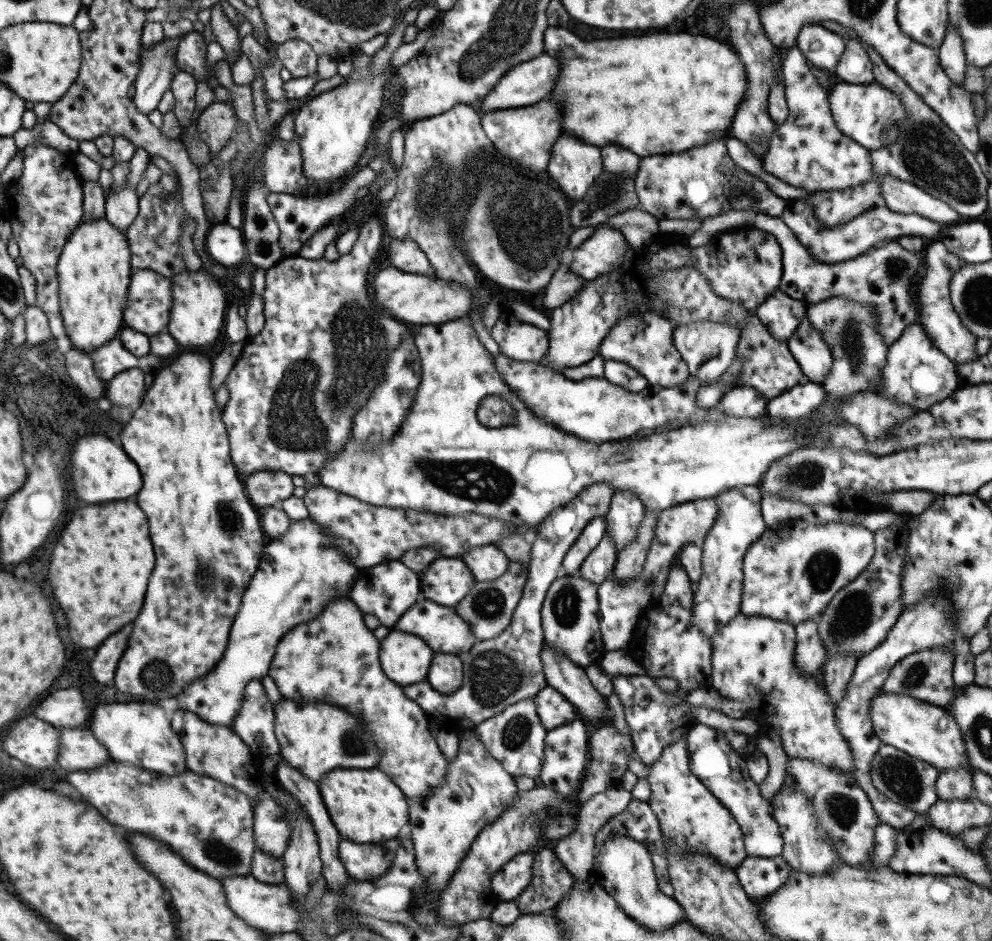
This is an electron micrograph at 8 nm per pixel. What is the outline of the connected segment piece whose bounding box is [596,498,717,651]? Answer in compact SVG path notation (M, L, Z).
M713 498L685 502L664 509L656 516L654 535L648 546L641 573L625 583L613 581L611 574L604 582L596 585L598 612L601 615L598 623L605 651L625 650L627 645L638 637L642 624L641 610L644 610L649 602L657 600L669 570L676 564L679 549L685 543L693 543L701 548L704 536L715 518L717 518L717 505Z

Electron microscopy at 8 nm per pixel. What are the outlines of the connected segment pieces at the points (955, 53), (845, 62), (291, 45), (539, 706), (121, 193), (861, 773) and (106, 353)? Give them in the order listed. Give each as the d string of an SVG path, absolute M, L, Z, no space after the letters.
M947 28L943 40L936 50L938 61L943 72L949 77L954 87L962 86L966 60L964 57L963 43L957 30Z
M854 37L845 41L843 52L832 71L843 83L865 86L874 81L868 54Z
M300 40L284 42L276 46L275 56L293 79L308 77L316 72L317 55L306 42Z
M546 684L532 699L536 706L537 717L546 731L578 718L574 706L552 686Z
M125 181L118 191L111 191L104 197L104 217L121 232L133 222L138 213L138 197L135 189Z
M936 588L922 596L917 604L903 610L897 617L895 624L887 632L873 650L865 653L856 660L852 675L849 677L846 690L841 700L834 705L836 727L840 735L850 748L854 762L854 780L856 785L865 792L871 803L873 812L877 815L878 822L888 824L891 828L899 829L911 824L915 813L899 803L894 803L883 796L870 781L870 762L875 752L878 751L880 740L874 733L871 718L869 718L870 702L882 688L891 667L898 661L921 650L928 648L952 648L950 654L953 657L952 681L955 686L963 687L973 683L974 679L974 656L969 652L968 641L958 634L954 626L954 617L957 610L952 608L948 598L948 588Z
M112 338L87 355L91 359L95 376L104 382L128 368L138 368L147 373L154 372L154 368L159 366L159 356L149 353L137 358L123 348L118 338Z

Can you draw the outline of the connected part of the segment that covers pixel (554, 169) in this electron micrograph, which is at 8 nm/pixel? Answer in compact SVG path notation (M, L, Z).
M559 136L550 148L545 171L569 200L577 202L602 171L599 148L575 136Z

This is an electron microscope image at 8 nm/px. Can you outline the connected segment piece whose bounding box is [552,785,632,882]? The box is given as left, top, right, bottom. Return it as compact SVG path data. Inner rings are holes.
M611 786L605 792L594 794L581 805L577 807L576 827L569 836L558 839L557 844L552 849L555 856L561 861L565 870L572 876L575 882L591 879L592 864L594 863L594 834L597 829L607 822L612 816L623 812L627 805L632 801L628 791L621 786Z

